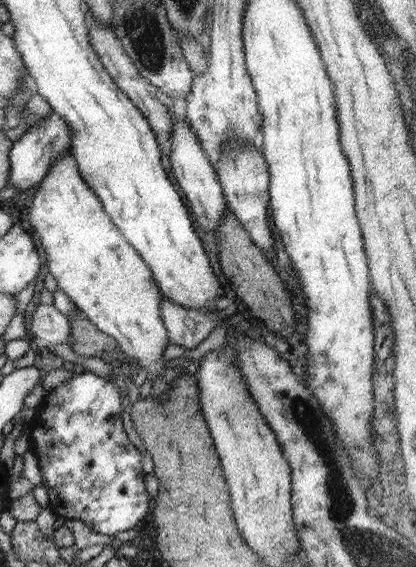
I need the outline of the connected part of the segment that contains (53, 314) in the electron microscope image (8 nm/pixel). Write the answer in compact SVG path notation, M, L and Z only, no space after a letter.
M40 303L30 320L30 330L40 344L72 346L70 321L54 305Z

